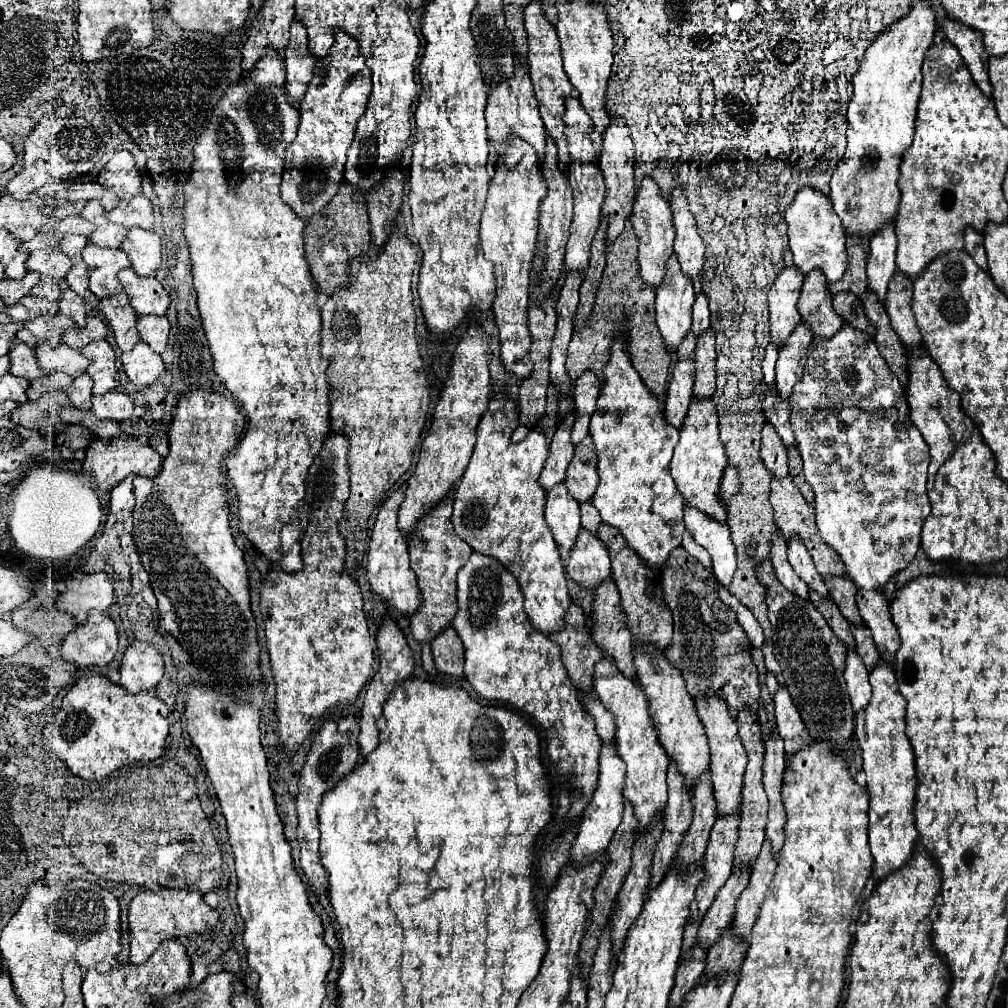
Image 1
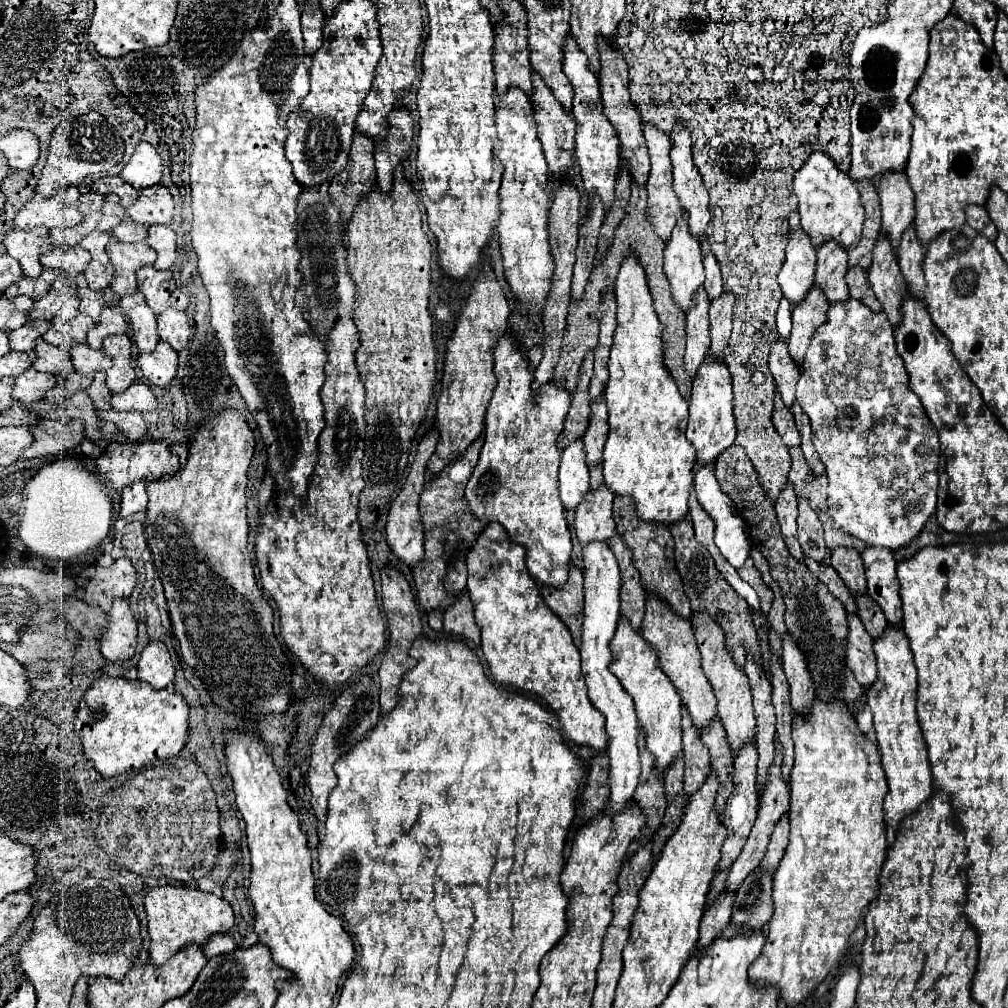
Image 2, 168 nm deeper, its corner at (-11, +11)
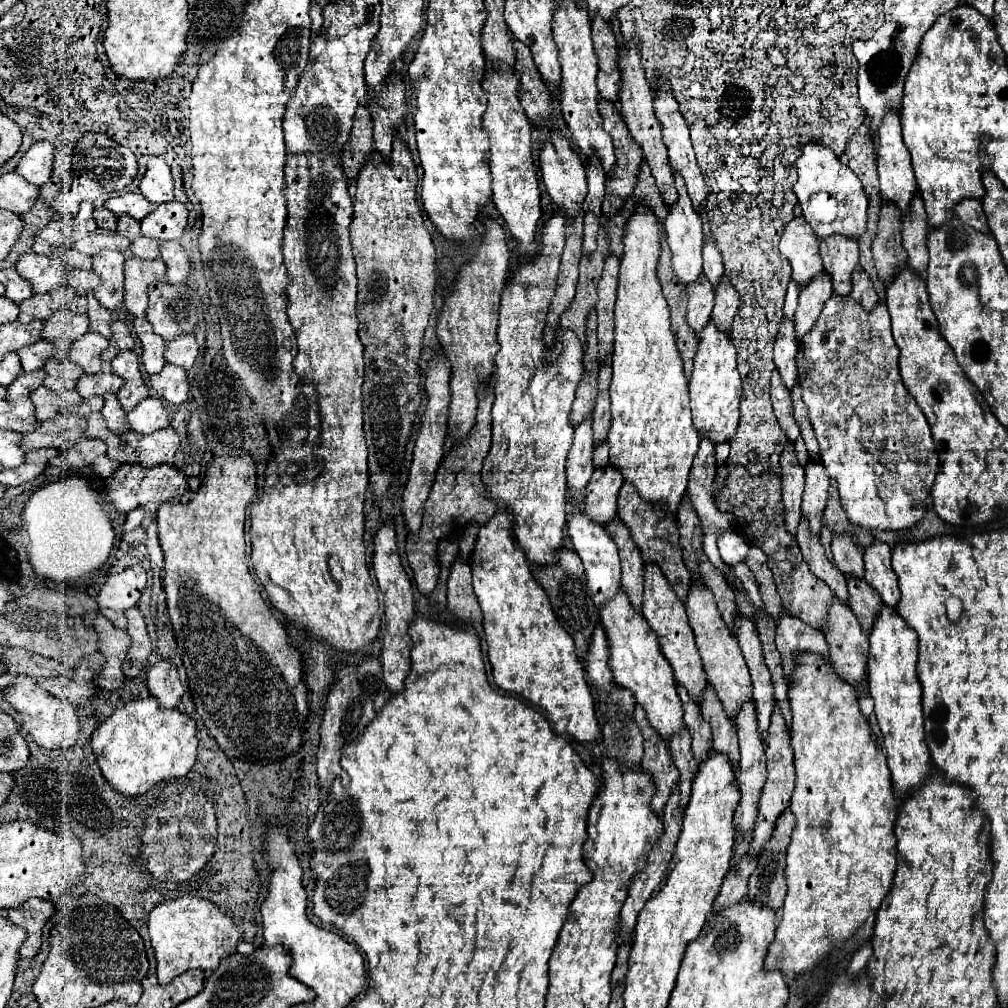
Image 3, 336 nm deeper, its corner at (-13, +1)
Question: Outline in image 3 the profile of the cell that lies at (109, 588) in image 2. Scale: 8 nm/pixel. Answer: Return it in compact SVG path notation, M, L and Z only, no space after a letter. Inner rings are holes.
M130 566L118 576L110 576L98 594L100 612L110 618L118 628L126 628L124 612L134 608L146 588L146 572L144 568Z

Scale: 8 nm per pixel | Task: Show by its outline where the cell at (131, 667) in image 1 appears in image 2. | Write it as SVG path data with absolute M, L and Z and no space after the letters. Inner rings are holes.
M152 640L140 654L138 678L146 680L152 688L160 690L174 680L174 662L164 642Z

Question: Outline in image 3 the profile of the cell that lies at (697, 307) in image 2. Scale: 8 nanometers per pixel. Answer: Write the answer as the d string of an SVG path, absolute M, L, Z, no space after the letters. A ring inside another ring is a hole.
M700 274L696 282L686 286L686 294L688 294L688 314L686 314L688 324L698 334L710 320L714 308L714 288L708 282L708 278Z

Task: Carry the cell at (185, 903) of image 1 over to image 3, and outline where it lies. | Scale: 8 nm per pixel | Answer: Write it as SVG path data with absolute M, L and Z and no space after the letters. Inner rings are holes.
M184 896L158 904L148 918L148 930L152 948L156 954L156 976L160 984L170 984L186 970L216 970L220 960L236 954L236 946L242 938L242 930L220 908L204 898Z

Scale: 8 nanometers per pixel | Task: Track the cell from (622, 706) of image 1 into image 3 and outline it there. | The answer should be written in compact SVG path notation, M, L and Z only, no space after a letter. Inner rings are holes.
M622 588L612 600L600 606L600 622L604 626L608 648L610 648L608 666L614 674L614 680L634 694L636 702L644 706L650 724L658 730L658 734L662 734L662 738L670 740L672 734L682 730L684 712L682 712L682 702L676 692L674 672L670 668L670 662L666 660L666 656L662 654L658 646L656 632L648 626L646 618L640 612L636 614L636 610L632 608Z

